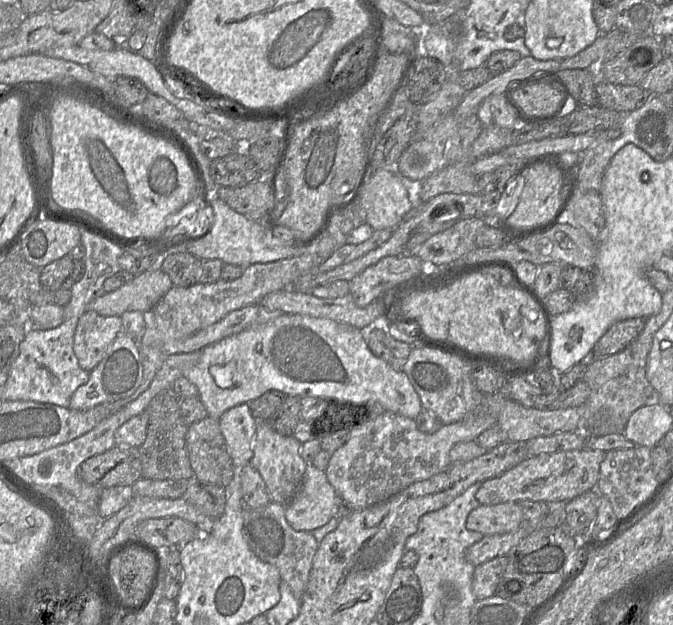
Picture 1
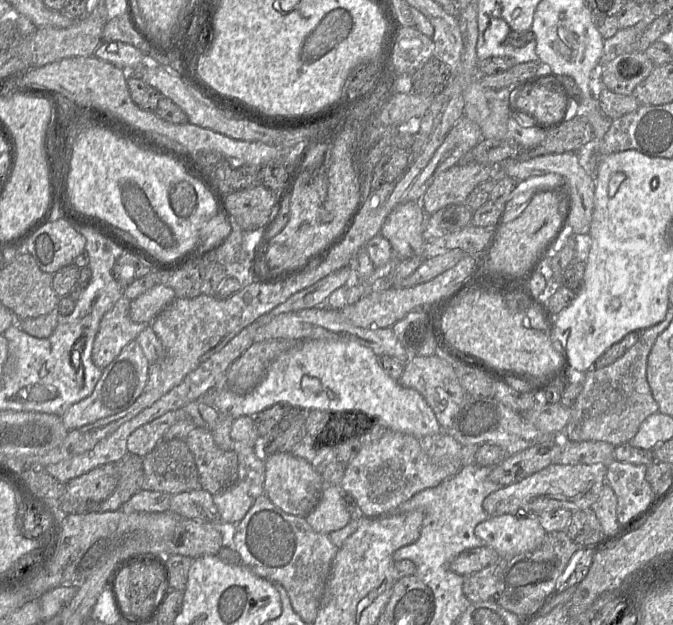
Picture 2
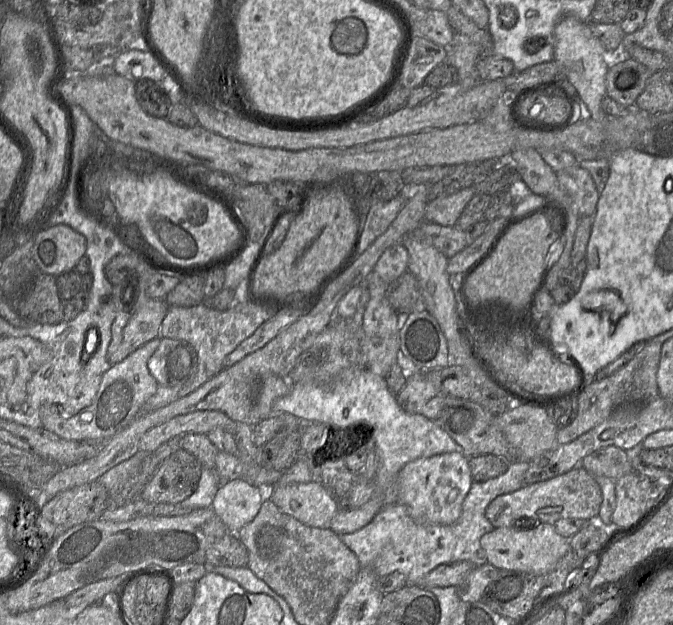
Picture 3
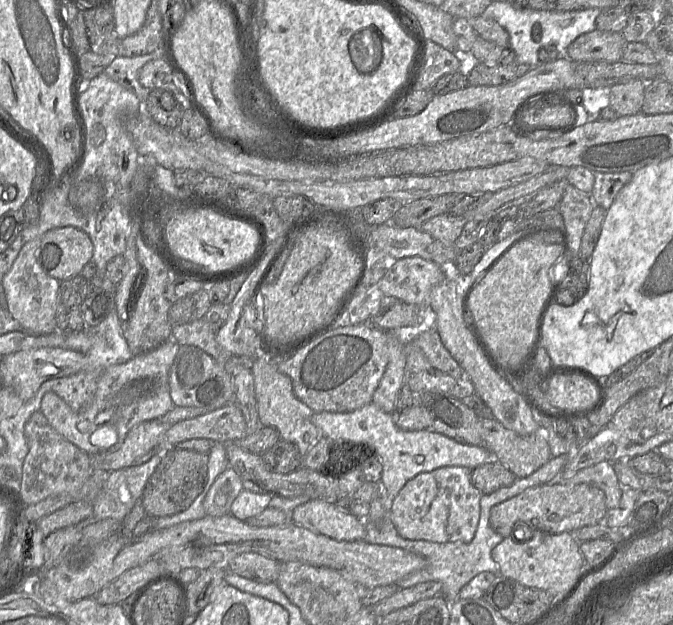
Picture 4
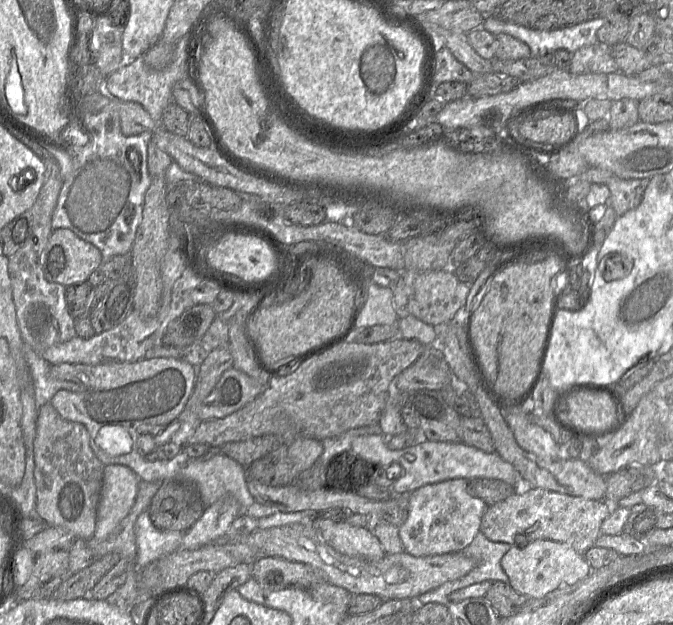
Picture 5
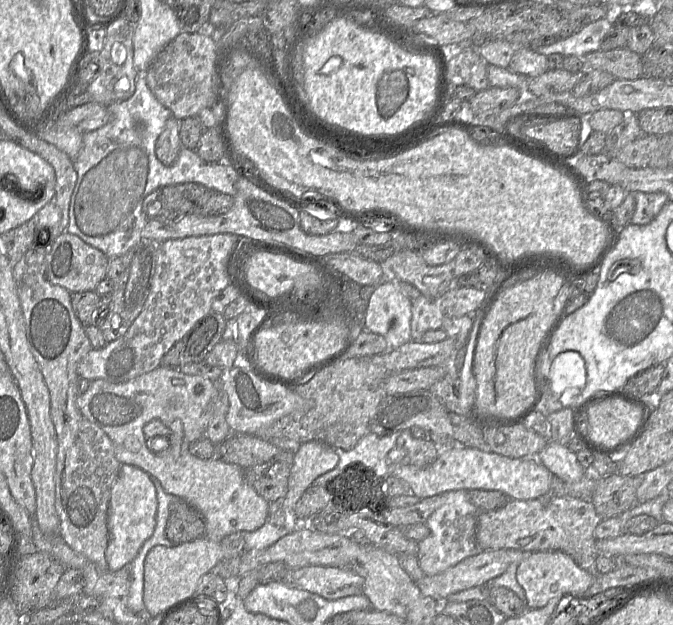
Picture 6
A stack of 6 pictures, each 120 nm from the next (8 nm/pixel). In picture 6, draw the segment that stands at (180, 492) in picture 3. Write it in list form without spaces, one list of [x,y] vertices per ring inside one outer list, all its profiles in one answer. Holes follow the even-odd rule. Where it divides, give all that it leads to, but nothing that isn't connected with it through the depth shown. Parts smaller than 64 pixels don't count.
[[[174,497],[170,504],[165,533],[173,546],[191,542],[205,536],[205,522],[194,507],[185,500]]]

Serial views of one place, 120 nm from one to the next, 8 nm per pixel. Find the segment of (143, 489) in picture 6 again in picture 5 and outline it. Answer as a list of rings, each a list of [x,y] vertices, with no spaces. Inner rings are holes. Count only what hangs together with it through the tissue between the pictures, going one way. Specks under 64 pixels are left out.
[[[108,464],[97,507],[94,540],[104,541],[132,510],[140,478],[127,466]]]

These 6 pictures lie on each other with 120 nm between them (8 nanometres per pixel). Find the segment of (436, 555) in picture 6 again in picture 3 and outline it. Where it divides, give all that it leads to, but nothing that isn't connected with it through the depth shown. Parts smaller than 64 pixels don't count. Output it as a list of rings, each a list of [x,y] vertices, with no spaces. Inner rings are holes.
[[[449,452],[407,463],[397,477],[398,503],[403,504],[418,522],[436,525],[455,523],[462,512],[462,505],[473,483],[469,458],[463,452]]]

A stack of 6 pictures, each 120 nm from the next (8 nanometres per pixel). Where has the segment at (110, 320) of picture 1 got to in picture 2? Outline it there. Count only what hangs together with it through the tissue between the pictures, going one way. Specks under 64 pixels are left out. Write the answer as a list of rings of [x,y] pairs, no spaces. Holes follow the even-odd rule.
[[[122,296],[100,321],[92,349],[92,360],[100,369],[106,368],[128,343],[136,340],[149,326],[130,318],[130,302]]]

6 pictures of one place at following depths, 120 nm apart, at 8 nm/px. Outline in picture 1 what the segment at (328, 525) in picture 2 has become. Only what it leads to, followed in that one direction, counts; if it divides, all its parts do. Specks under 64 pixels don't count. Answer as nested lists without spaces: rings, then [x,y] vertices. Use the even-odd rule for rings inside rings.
[[[307,464],[299,491],[285,506],[285,517],[296,531],[312,532],[328,523],[339,508],[339,496],[324,471]]]

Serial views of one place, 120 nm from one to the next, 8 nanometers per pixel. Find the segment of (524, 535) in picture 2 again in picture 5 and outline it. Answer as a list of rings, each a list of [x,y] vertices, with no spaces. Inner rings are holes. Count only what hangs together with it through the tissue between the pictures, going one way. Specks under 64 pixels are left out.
[[[535,540],[525,547],[511,546],[501,559],[501,566],[510,585],[532,599],[541,599],[562,586],[574,585],[592,572],[584,555],[579,554],[570,544],[552,540]]]

